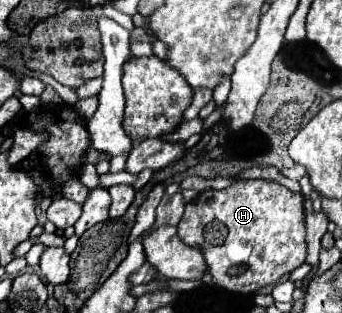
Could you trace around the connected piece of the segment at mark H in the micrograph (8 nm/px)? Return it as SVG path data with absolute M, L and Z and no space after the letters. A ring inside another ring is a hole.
M271 179L233 181L227 189L199 193L191 203L187 203L187 209L177 227L179 237L187 245L199 247L203 251L213 281L229 293L249 295L261 287L275 285L283 275L303 265L307 257L303 195L293 193L285 185Z

